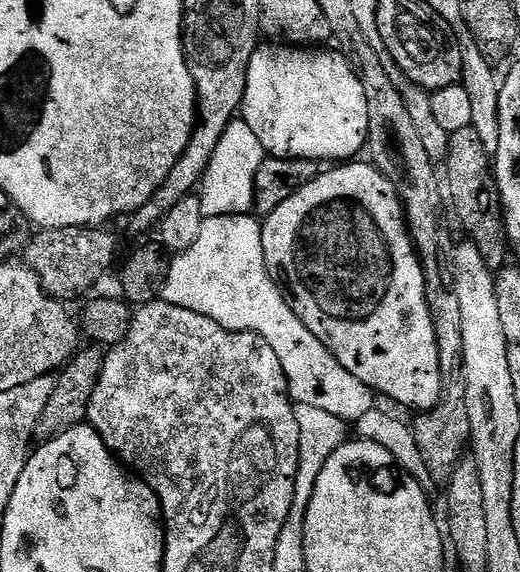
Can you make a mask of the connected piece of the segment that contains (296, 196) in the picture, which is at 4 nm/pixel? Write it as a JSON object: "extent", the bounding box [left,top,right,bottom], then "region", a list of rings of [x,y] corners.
{"extent":[262,159,442,411],"region":[[[354,159],[349,163],[339,164],[337,167],[330,167],[327,171],[319,172],[312,183],[300,187],[276,211],[272,211],[262,221],[262,242],[264,243],[264,259],[270,272],[271,279],[277,283],[279,289],[286,294],[286,301],[296,311],[300,323],[332,351],[332,355],[344,367],[344,371],[352,371],[360,383],[364,383],[375,394],[387,397],[398,405],[413,411],[425,411],[436,407],[436,403],[442,397],[442,372],[440,371],[440,355],[438,354],[438,336],[432,323],[430,308],[426,302],[426,271],[422,268],[422,259],[418,250],[414,248],[414,240],[410,237],[410,231],[406,228],[406,219],[402,207],[402,200],[398,198],[396,187],[384,176],[381,171],[362,159]]]}

